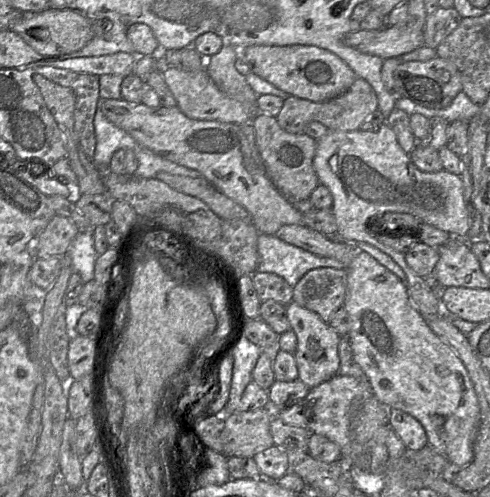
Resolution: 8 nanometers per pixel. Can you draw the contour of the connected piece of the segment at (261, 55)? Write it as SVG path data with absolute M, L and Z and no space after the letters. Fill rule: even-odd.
M251 45L240 49L240 57L252 73L291 96L323 102L335 98L358 78L334 53L314 45Z

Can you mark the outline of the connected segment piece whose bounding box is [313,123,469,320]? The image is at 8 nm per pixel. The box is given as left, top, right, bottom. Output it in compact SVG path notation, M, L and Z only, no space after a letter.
M384 123L382 124L378 129L376 130L355 130L355 131L333 131L329 130L329 132L324 135L322 138L317 140L317 146L316 146L316 152L313 159L313 167L315 169L315 172L318 176L320 184L326 186L329 191L331 192L333 196L333 203L331 206L331 211L335 217L336 224L337 224L337 237L339 237L341 240L349 242L349 243L357 243L357 242L365 242L368 244L371 244L372 246L375 246L379 250L383 251L384 253L388 254L402 269L406 276L406 286L408 290L408 294L411 298L411 301L413 302L415 308L419 311L421 316L428 320L428 317L434 317L441 314L441 303L439 300L438 293L436 293L433 289L431 289L425 282L424 278L418 276L411 267L407 264L405 260L405 253L398 252L393 250L392 248L387 247L379 240L379 234L386 235L387 237L390 236L390 234L386 234L386 230L381 227L382 224L378 223L380 220L389 219L389 217L385 218L386 213L401 213L401 214L410 214L414 216L415 218L418 218L423 223L429 224L431 226L434 226L435 228L438 228L440 230L443 230L450 234L451 237L455 238L466 238L467 233L469 230L469 219L468 219L468 212L466 209L466 205L463 198L463 183L461 180L461 177L455 174L452 174L446 170L441 170L439 172L429 173L429 172L423 172L420 169L416 167L416 165L412 162L412 160L409 157L409 154L407 154L399 145L396 134L391 129L391 127Z

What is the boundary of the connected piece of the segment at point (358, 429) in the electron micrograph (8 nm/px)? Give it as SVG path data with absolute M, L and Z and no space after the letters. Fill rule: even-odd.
M337 374L313 387L305 398L311 433L320 434L337 443L342 450L342 462L351 469L369 471L370 441L377 430L388 425L388 408L374 395L371 387L363 386L352 376ZM352 405L359 405L359 414L352 414Z

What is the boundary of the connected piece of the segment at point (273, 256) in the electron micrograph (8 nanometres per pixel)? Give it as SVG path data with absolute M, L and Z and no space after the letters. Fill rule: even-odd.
M259 233L257 272L274 273L284 278L292 288L311 269L330 267L345 269L340 261L319 256L289 244L275 235Z

